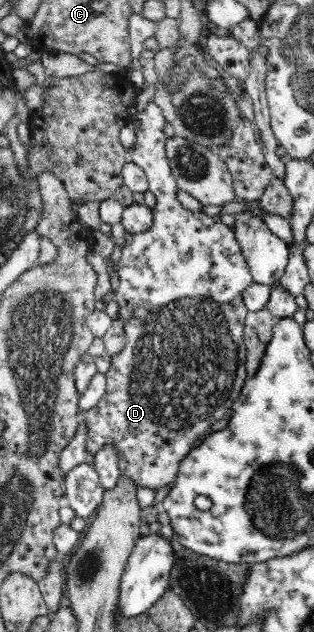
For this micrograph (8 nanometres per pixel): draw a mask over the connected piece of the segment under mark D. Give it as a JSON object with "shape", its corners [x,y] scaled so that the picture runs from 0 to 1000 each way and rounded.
{"shape":[[[487,160],[475,161],[449,176],[439,176],[427,187],[430,196],[430,228],[401,236],[401,250],[430,259],[439,259],[459,271],[471,285],[471,299],[497,310],[497,326],[484,331],[487,351],[475,364],[401,370],[398,386],[389,392],[385,410],[369,418],[369,430],[376,432],[379,453],[366,462],[363,475],[376,481],[376,503],[392,514],[398,524],[398,547],[385,557],[354,562],[350,581],[331,590],[338,597],[338,614],[325,628],[283,649],[252,652],[255,669],[271,669],[274,676],[274,703],[271,714],[303,722],[309,715],[322,715],[328,709],[357,706],[373,715],[376,741],[392,753],[404,753],[433,772],[475,772],[494,775],[519,772],[519,769],[545,767],[567,750],[570,734],[608,717],[621,699],[643,691],[666,688],[675,674],[717,660],[739,639],[761,627],[774,614],[780,601],[790,600],[783,587],[783,547],[774,543],[774,519],[783,514],[783,500],[790,487],[774,478],[774,460],[809,445],[799,429],[768,403],[761,384],[755,384],[745,366],[726,356],[694,350],[678,350],[678,343],[659,342],[640,335],[615,335],[576,326],[564,318],[557,307],[570,304],[570,296],[557,290],[557,280],[545,274],[538,255],[525,248],[525,222],[535,215],[522,207],[529,195],[513,179],[513,171]]]}

